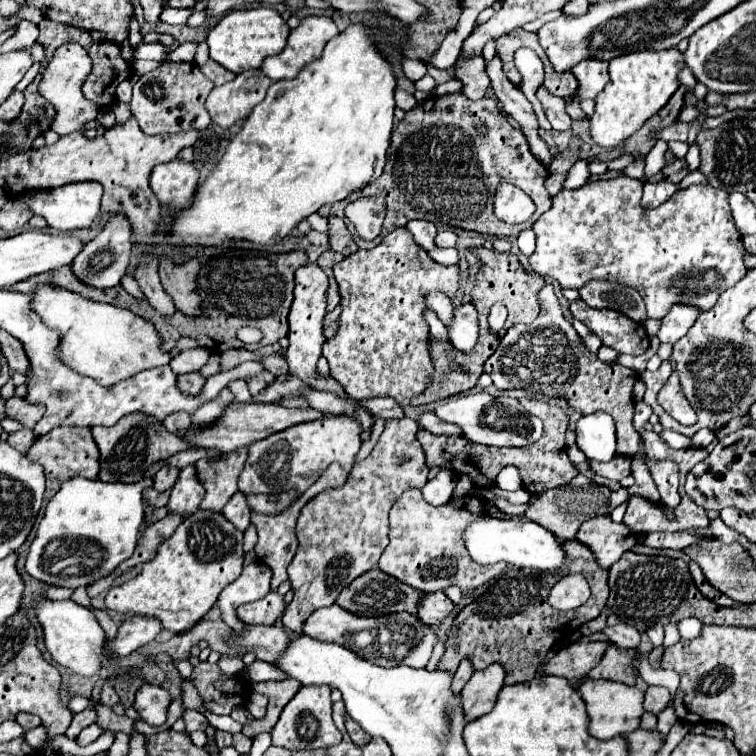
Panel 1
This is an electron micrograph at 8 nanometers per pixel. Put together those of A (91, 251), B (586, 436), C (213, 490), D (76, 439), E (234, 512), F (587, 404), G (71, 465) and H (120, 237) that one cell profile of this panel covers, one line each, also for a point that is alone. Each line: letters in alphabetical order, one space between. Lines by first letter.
A H
B
C
D G
E
F

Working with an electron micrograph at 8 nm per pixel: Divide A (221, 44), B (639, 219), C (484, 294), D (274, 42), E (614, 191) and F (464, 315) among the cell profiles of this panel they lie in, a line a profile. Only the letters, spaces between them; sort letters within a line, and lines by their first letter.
A D
B E
C
F

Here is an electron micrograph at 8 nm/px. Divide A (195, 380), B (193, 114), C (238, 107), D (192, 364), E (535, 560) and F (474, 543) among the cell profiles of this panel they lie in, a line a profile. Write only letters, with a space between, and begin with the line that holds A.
A
B
C
D
E F

